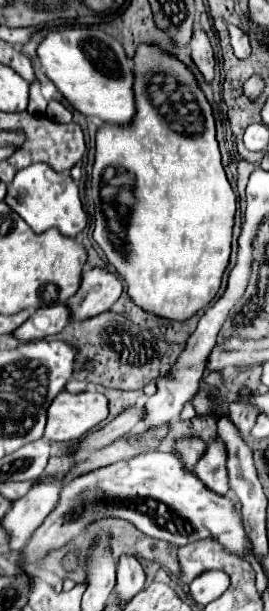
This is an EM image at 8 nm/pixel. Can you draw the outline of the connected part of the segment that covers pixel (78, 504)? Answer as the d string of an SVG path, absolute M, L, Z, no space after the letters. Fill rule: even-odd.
M149 451L133 457L131 461L119 461L65 483L59 503L37 527L21 553L23 569L35 569L49 551L67 545L89 525L109 517L123 519L141 533L175 545L187 545L197 539L213 537L229 553L241 557L245 557L245 549L253 549L241 525L241 517L235 511L235 501L209 491L193 473L183 469L181 459L175 453Z

